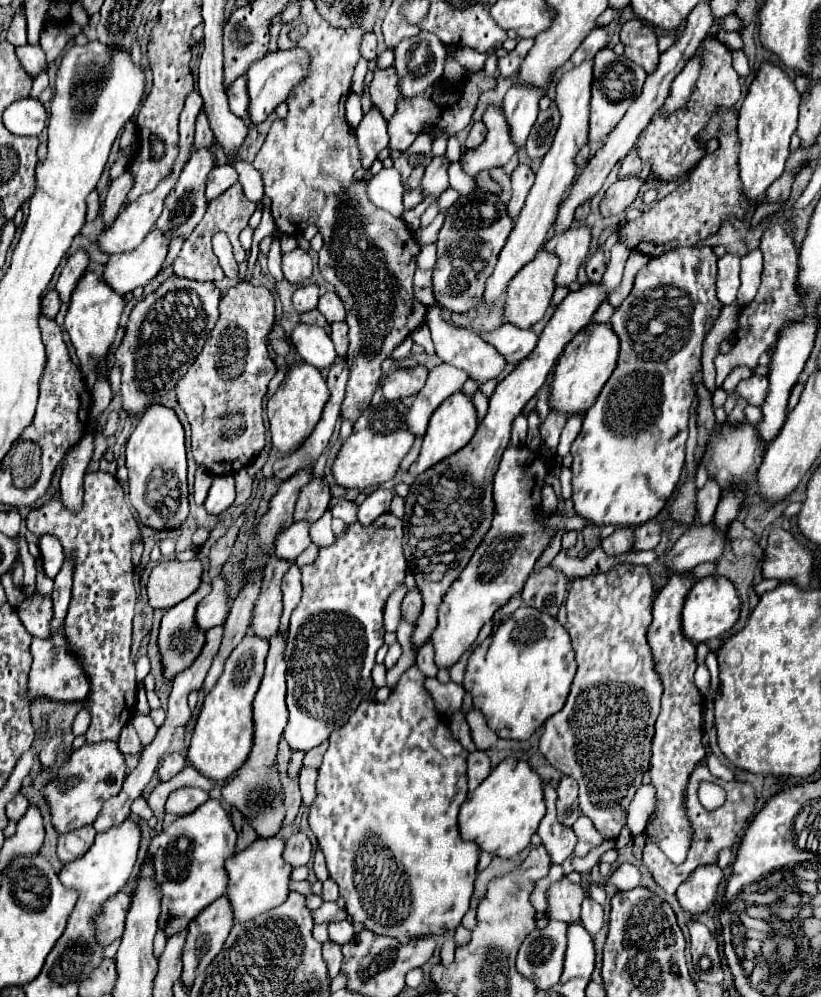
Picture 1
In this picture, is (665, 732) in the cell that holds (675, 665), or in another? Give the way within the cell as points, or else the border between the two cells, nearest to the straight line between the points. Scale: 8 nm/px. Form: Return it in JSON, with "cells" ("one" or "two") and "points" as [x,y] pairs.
{"cells":"one","points":[[667,686],[663,718]]}

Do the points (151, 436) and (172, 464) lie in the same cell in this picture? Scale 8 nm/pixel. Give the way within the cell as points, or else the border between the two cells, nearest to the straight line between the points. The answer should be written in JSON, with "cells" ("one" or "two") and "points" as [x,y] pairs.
{"cells":"one","points":[[164,447]]}

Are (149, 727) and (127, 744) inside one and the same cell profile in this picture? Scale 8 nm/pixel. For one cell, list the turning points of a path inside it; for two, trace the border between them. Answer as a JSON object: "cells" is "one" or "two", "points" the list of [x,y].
{"cells":"two","points":[[134,716],[134,729],[136,730],[136,733],[138,734],[140,741],[143,743],[143,746]]}

